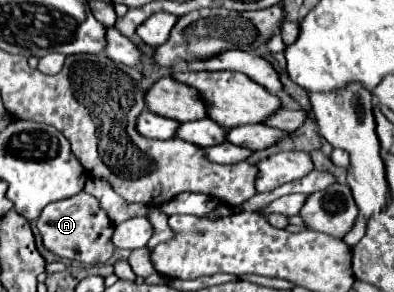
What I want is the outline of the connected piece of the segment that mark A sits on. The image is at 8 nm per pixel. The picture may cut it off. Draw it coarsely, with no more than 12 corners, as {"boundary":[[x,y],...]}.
{"boundary":[[85,191],[49,203],[45,247],[67,261],[107,263],[113,223]]}

